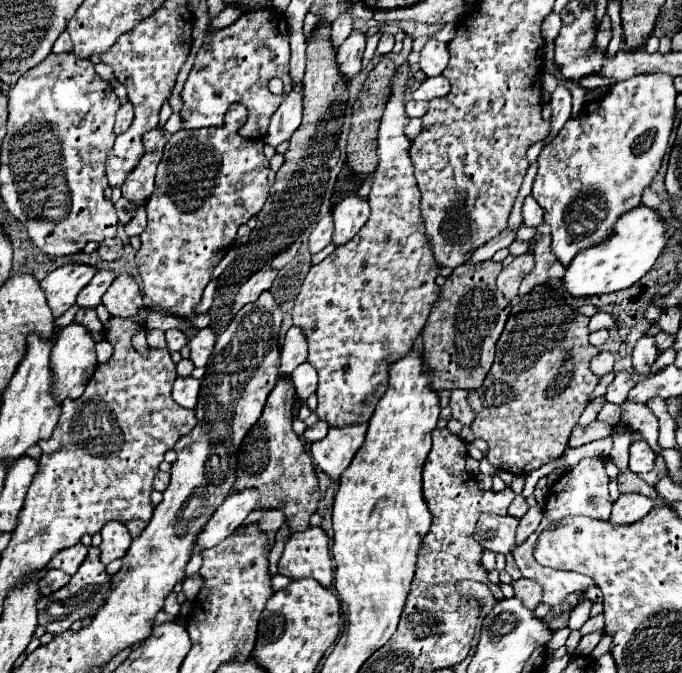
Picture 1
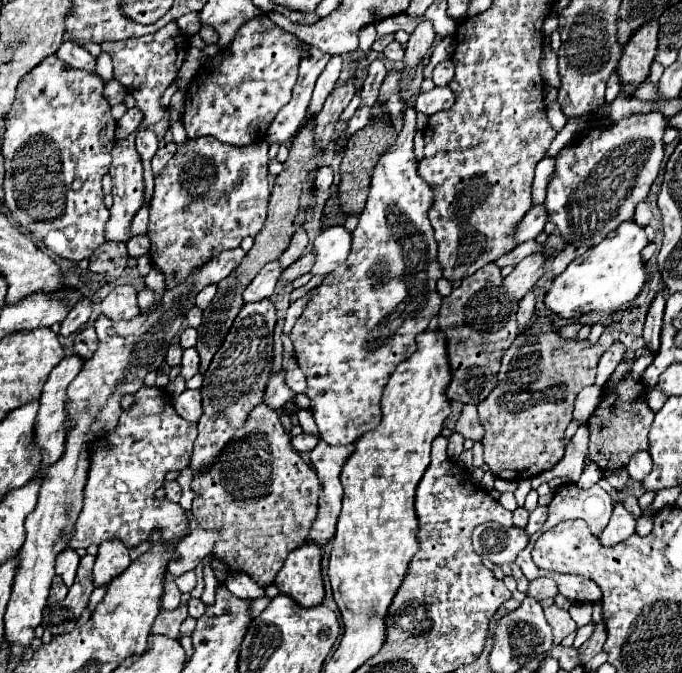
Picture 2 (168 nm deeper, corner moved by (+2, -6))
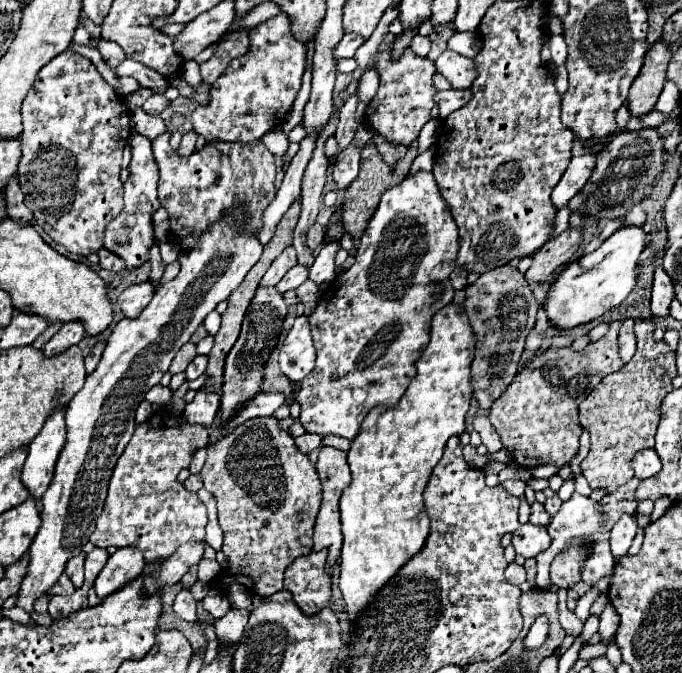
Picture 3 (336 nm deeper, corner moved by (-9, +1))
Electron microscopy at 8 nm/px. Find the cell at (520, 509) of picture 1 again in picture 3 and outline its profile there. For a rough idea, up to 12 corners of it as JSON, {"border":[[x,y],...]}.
{"border":[[540,502],[532,504],[530,524],[548,526],[550,516]]}

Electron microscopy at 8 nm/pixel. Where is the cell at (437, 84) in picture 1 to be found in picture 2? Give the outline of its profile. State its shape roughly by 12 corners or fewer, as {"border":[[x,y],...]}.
{"border":[[449,87],[419,93],[415,109],[425,115],[449,109],[455,95]]}

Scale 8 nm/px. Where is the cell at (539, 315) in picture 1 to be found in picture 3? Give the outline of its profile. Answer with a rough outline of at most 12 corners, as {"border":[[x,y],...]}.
{"border":[[620,322],[538,350],[492,404],[518,466],[578,454],[580,402],[624,366]]}

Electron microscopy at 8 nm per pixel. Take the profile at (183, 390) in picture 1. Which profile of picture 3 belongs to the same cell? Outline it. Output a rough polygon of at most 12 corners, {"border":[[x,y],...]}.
{"border":[[196,392],[186,404],[184,418],[212,428],[220,396]]}

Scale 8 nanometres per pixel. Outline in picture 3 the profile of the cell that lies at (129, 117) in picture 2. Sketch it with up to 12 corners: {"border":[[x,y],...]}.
{"border":[[154,94],[144,102],[148,114],[160,114],[168,104],[166,96]]}

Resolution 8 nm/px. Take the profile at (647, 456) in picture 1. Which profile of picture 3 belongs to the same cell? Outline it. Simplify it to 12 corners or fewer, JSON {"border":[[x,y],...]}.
{"border":[[654,450],[636,452],[632,470],[636,478],[646,480],[662,470]]}

